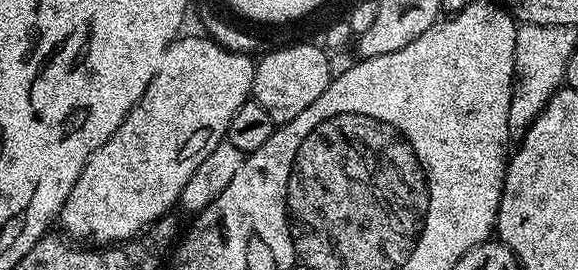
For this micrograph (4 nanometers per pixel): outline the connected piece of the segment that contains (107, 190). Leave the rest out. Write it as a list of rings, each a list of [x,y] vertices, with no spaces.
[[[205,34],[184,36],[166,46],[163,62],[143,98],[129,111],[119,130],[83,166],[83,174],[79,174],[79,182],[75,182],[59,217],[71,231],[94,236],[97,242],[124,242],[166,215],[172,209],[169,207],[180,201],[183,186],[187,186],[187,178],[195,174],[199,162],[226,139],[225,131],[235,110],[250,99],[255,67],[252,55],[225,49]]]

